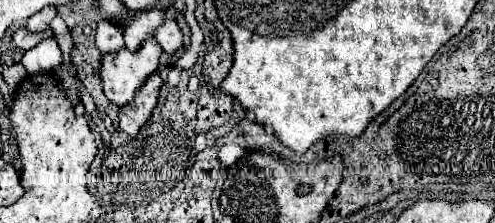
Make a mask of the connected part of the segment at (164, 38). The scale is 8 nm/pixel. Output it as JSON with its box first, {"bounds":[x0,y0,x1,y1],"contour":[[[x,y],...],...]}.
{"bounds":[153,19,183,55],"contour":[[[165,19],[165,21],[153,31],[153,35],[157,37],[159,45],[163,47],[163,51],[165,51],[167,55],[173,55],[179,47],[183,47],[183,35],[181,35],[181,31],[179,31],[179,27],[177,27],[177,23],[175,23],[173,19]]]}

